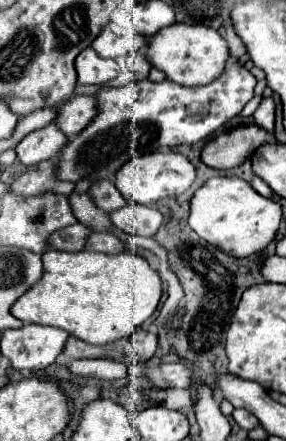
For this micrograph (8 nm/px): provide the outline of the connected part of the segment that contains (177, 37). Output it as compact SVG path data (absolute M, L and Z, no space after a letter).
M172 24L148 40L144 56L154 68L162 70L168 80L184 86L202 86L220 76L228 54L226 40L214 28L200 24Z

